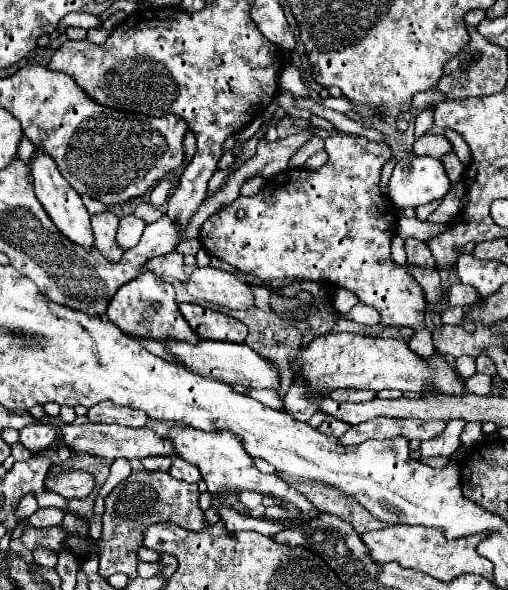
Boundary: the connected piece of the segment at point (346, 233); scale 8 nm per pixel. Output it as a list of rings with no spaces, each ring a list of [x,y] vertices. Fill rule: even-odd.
[[[332,134],[326,138],[326,152],[330,158],[320,170],[310,172],[306,168],[296,168],[294,176],[290,172],[282,172],[278,178],[268,180],[256,196],[242,196],[234,204],[212,215],[202,224],[199,236],[201,244],[210,256],[226,260],[238,270],[250,272],[262,280],[312,280],[352,290],[358,294],[362,304],[370,304],[380,312],[384,324],[412,326],[415,333],[419,334],[419,343],[409,343],[410,349],[422,358],[432,358],[432,330],[424,326],[424,290],[402,266],[390,258],[390,238],[396,232],[396,210],[390,200],[380,196],[378,188],[380,170],[392,156],[390,146],[370,142],[360,136],[356,138],[348,134]],[[240,206],[246,210],[242,220],[236,216]]]

